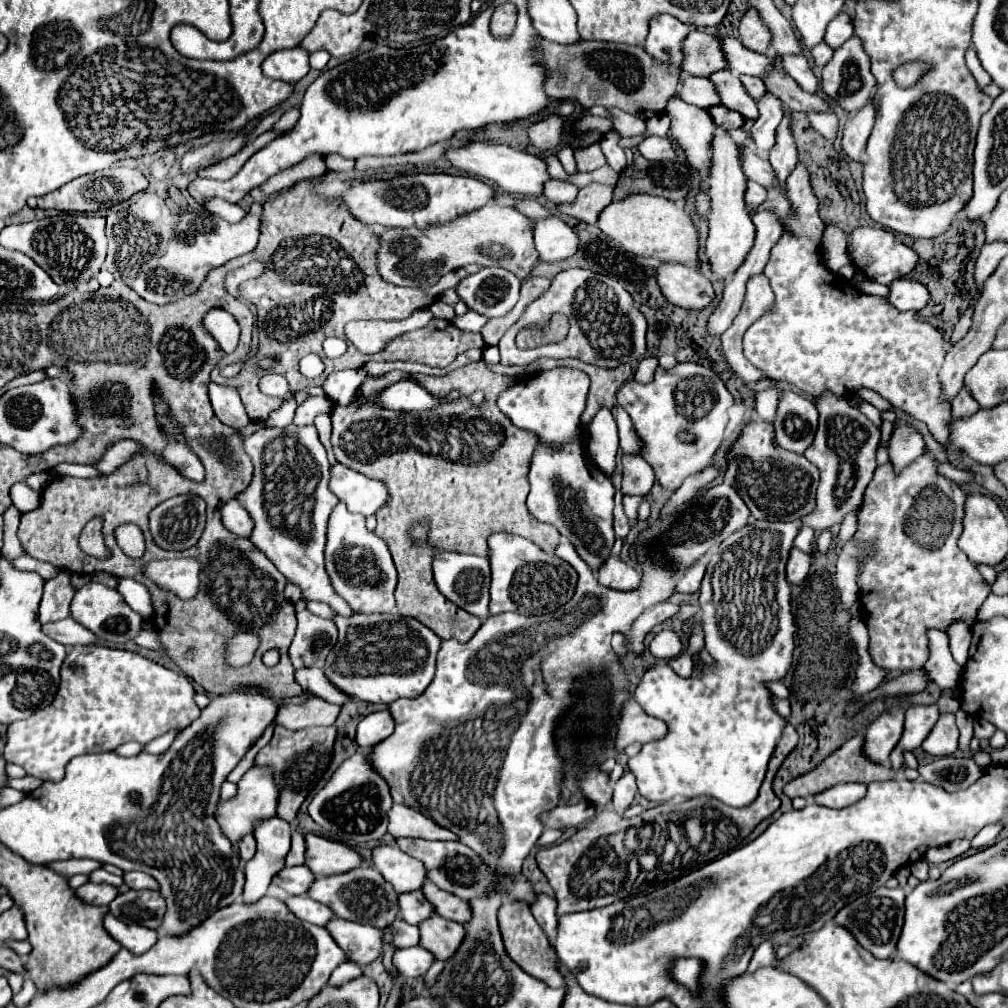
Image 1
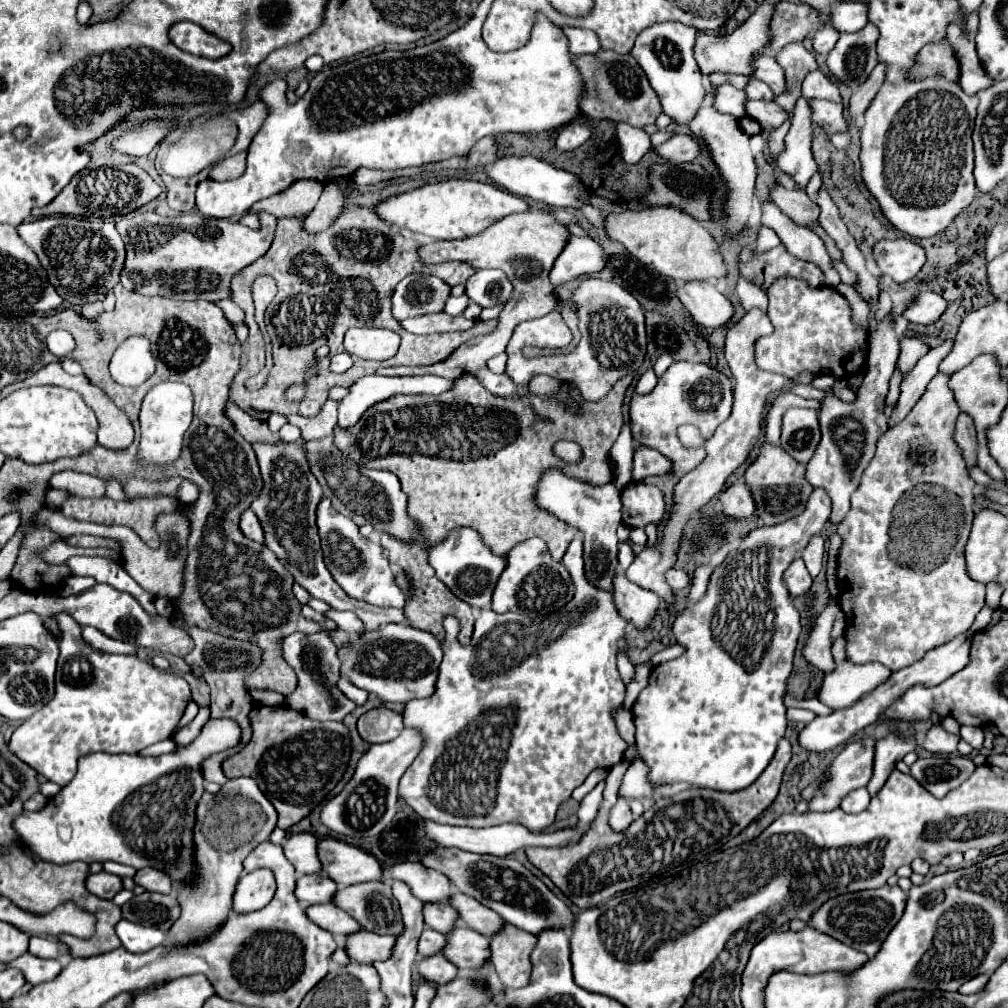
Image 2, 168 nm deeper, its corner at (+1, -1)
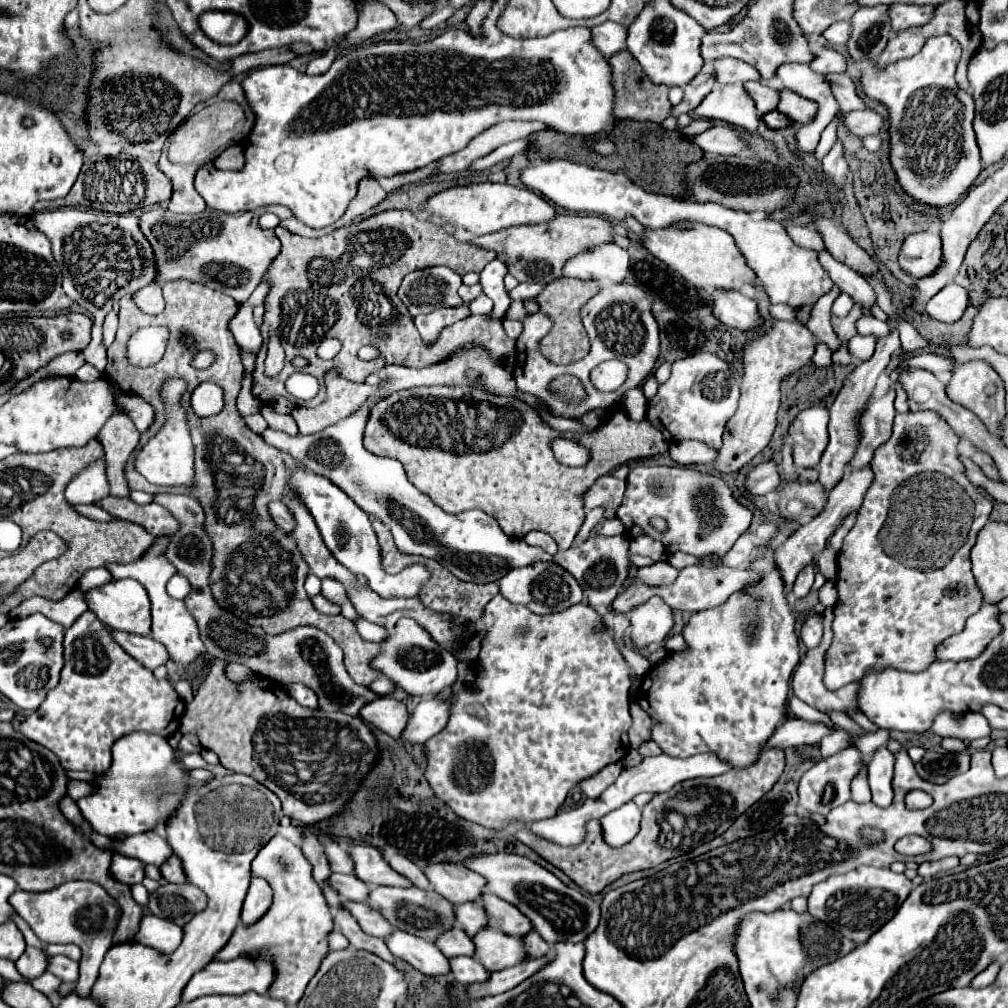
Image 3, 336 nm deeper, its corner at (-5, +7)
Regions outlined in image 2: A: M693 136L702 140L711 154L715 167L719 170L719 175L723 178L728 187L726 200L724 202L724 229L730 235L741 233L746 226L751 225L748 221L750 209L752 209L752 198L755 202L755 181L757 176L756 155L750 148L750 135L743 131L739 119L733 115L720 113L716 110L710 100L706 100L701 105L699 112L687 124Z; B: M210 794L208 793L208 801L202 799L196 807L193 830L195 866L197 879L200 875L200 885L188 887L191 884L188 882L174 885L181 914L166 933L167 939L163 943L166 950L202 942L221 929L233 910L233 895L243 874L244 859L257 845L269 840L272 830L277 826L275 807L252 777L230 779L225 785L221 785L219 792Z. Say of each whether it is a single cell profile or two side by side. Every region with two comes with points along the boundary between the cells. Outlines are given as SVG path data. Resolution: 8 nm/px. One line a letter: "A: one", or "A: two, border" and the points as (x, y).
A: one
B: one

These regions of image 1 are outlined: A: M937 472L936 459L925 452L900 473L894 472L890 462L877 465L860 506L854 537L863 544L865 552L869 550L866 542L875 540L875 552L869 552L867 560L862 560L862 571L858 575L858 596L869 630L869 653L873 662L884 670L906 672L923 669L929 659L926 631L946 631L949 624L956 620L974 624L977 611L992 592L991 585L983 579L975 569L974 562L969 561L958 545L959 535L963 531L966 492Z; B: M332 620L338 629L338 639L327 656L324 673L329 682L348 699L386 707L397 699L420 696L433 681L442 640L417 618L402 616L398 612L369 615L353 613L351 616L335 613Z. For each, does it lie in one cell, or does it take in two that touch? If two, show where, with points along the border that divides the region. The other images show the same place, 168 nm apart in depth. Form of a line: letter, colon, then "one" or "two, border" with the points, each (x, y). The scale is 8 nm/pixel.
A: one
B: one

